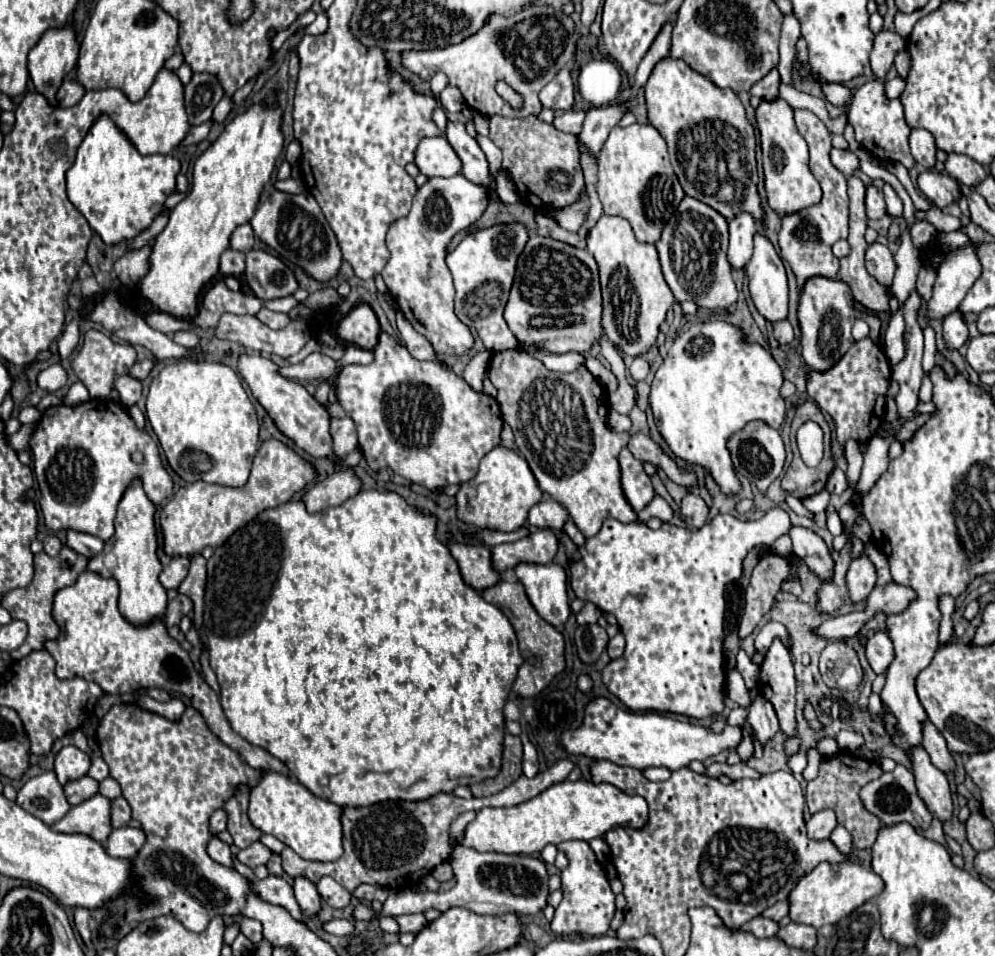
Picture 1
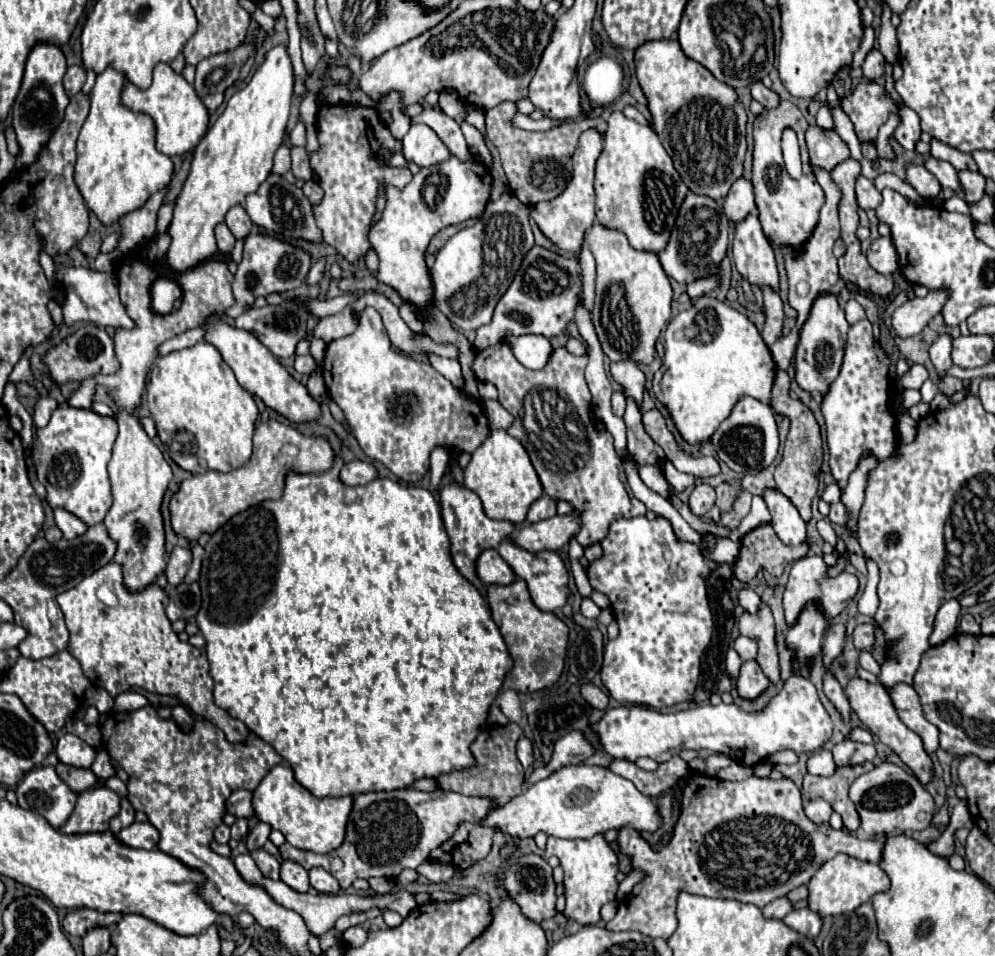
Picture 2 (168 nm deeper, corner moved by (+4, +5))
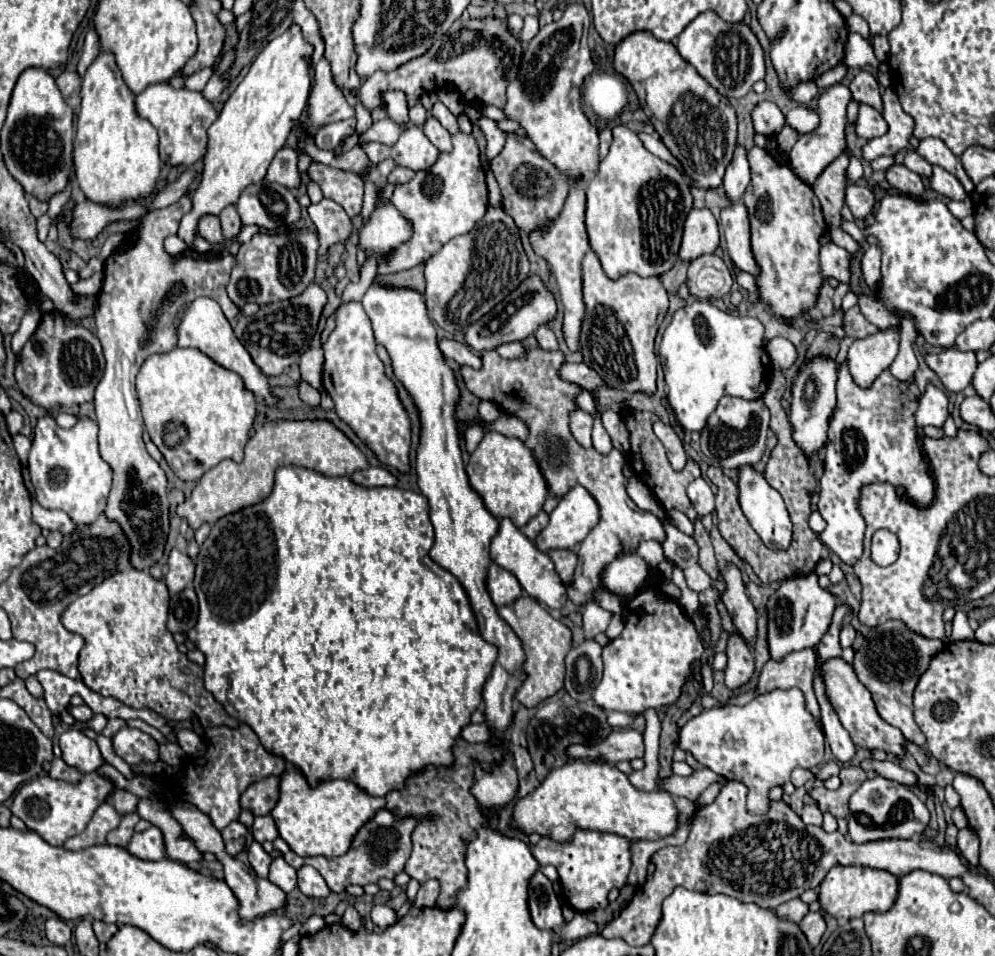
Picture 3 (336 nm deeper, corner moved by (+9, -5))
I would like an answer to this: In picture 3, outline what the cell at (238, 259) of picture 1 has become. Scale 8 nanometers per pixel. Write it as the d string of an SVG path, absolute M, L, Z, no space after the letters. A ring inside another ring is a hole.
M203 216L199 222L199 236L205 238L209 244L227 244L223 232L221 232L221 224L217 216Z

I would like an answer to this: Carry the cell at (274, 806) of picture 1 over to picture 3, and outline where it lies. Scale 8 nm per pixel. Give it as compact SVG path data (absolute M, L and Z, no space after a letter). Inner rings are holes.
M287 770L279 780L279 800L277 800L275 808L271 810L271 816L277 824L279 836L289 844L289 848L297 856L341 856L349 850L355 832L369 818L373 818L375 812L381 808L385 808L385 798L373 798L373 796L365 794L363 790L359 790L353 782L329 780L329 782L319 784L317 788L309 788L305 778L297 770Z

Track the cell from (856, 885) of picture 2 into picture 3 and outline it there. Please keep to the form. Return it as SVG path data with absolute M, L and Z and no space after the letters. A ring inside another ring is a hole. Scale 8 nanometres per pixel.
M835 866L827 872L817 892L821 912L831 914L833 918L859 918L865 912L887 912L893 906L897 898L897 876L865 866Z

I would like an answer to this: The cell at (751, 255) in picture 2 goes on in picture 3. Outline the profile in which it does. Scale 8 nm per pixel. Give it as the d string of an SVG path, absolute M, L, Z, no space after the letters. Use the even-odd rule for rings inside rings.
M743 202L731 204L721 212L721 230L727 242L727 254L737 270L759 276L759 264L751 252L749 216Z

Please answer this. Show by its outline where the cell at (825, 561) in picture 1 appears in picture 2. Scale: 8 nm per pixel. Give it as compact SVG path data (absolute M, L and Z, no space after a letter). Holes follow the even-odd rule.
M764 490L762 494L768 510L770 524L784 544L800 544L806 540L806 522L800 518L796 506L778 490Z

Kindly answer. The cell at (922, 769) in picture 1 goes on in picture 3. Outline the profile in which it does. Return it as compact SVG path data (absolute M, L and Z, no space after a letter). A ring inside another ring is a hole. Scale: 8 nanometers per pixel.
M833 658L823 664L823 672L825 672L825 688L827 688L829 702L835 708L835 712L839 714L839 720L841 720L843 728L851 734L853 742L867 750L877 748L877 750L893 752L901 760L905 756L905 736L879 716L875 702L871 698L871 692L859 682L853 668L843 658Z

